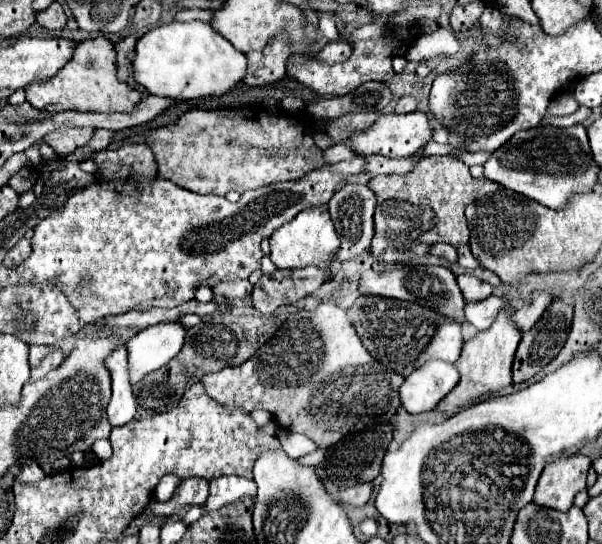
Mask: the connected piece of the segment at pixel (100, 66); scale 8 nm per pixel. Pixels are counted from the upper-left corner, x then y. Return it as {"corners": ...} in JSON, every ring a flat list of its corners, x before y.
{"corners":[[95,38,79,42,73,58,47,82,27,86,27,102,39,110,47,112,129,112,143,100,141,92,119,82,117,78,117,54,107,38]]}

